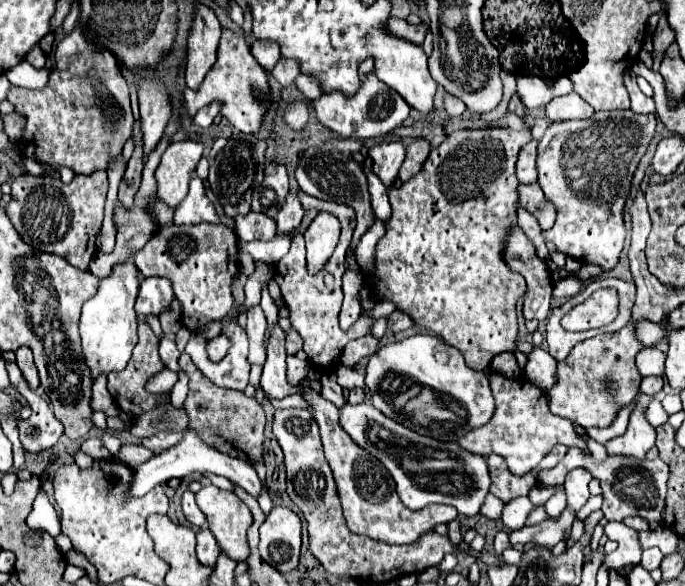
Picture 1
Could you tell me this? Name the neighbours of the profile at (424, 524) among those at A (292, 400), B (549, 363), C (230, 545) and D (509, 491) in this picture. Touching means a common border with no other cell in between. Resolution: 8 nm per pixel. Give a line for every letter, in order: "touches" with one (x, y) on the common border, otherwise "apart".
A: touches (306, 400)
B: apart
C: apart
D: apart

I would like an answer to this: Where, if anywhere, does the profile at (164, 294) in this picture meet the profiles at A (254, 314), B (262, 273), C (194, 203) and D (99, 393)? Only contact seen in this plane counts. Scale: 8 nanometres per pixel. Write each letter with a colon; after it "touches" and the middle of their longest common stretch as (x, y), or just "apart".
A: apart
B: apart
C: apart
D: apart

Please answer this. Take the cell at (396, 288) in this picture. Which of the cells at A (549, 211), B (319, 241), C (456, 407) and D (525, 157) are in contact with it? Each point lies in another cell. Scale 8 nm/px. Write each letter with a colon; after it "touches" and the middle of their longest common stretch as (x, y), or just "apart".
A: touches (518, 194)
B: apart
C: touches (457, 350)
D: touches (516, 160)

